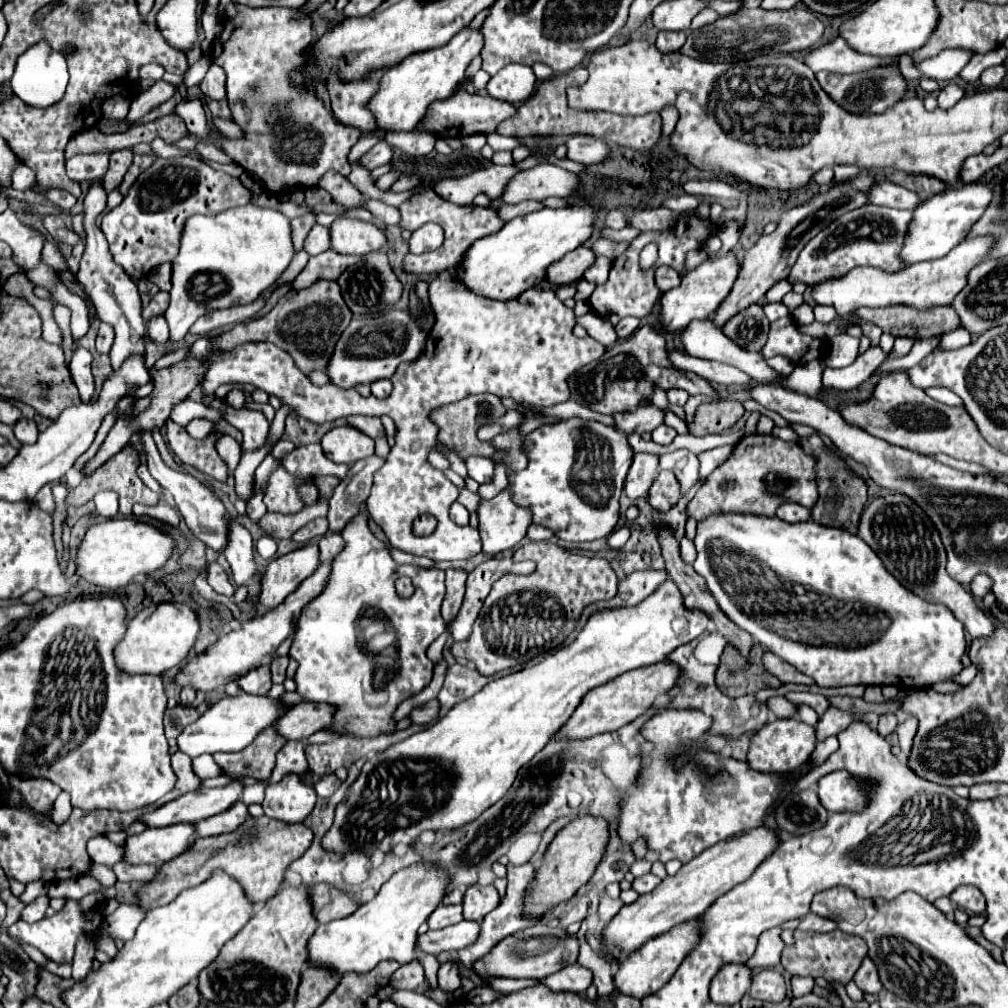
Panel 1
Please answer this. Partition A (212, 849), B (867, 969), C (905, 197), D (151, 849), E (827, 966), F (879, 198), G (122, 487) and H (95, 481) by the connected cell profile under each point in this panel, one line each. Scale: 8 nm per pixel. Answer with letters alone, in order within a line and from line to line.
A
B
C F
D
E
G H

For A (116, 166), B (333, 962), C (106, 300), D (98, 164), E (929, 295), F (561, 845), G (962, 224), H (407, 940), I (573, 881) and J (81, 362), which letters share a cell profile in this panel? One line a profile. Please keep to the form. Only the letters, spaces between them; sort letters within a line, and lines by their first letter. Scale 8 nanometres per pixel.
A
B H
C
D
E
F I
G
J

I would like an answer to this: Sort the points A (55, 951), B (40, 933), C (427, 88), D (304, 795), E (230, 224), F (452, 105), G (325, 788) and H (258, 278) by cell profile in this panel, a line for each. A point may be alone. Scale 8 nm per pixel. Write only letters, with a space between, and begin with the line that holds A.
A B
C
D
E H
F
G

